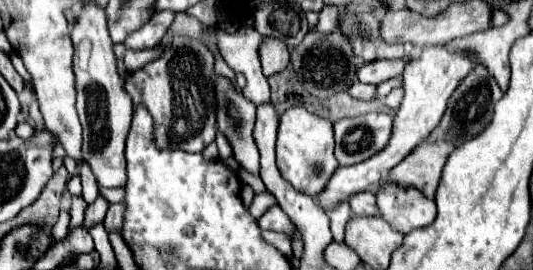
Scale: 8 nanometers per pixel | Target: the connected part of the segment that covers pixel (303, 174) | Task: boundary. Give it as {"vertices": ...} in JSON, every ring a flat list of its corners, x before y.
{"vertices":[[291,107,279,119,277,131,277,167,297,191,305,191,315,197,327,185,333,171,337,169,337,159,333,155,333,125,331,121,309,113,305,107]]}

